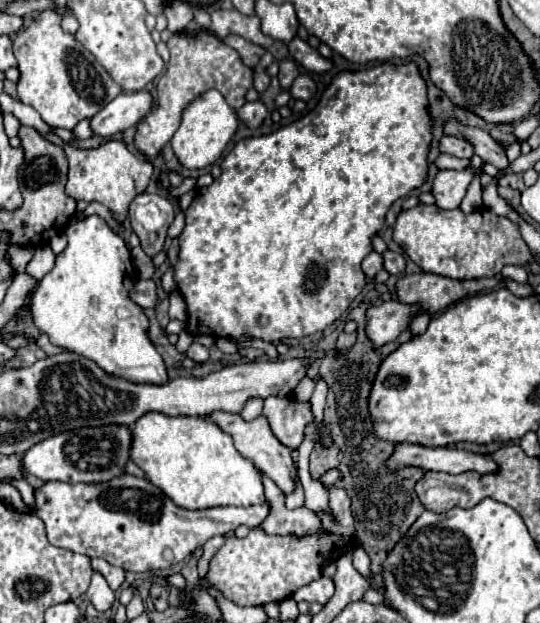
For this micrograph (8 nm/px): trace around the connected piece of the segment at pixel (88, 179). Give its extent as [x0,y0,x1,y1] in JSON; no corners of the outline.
[43,132,153,222]

